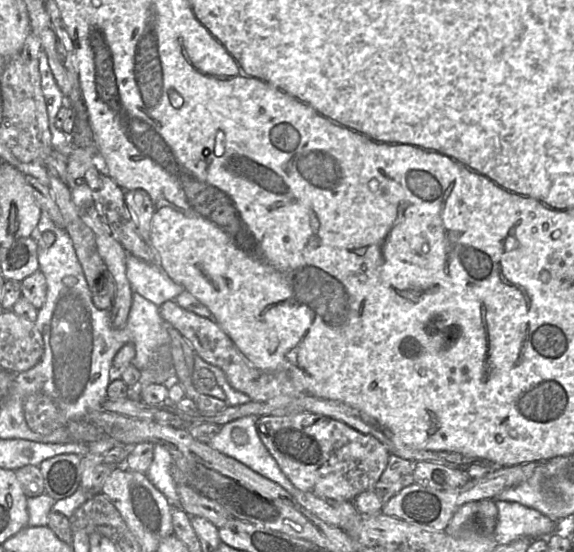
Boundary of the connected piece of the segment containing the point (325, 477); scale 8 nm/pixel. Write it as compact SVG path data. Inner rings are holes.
M301 412L291 415L262 415L259 416L256 420L256 430L258 436L264 446L267 448L271 456L276 460L282 472L287 476L291 483L299 490L304 492L309 492L317 497L334 500L334 501L352 501L355 497L361 492L371 488L376 484L385 470L390 453L386 447L375 437L364 434L356 430L355 428L347 425L346 423L332 419L323 415L310 413L310 412Z

